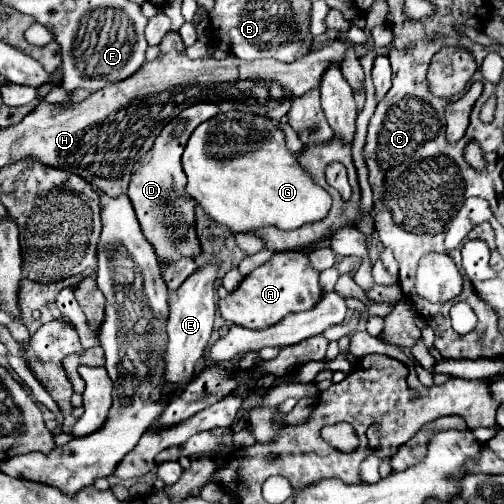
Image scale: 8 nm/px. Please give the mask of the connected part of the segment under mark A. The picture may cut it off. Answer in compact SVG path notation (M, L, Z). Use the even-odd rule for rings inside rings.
M279 252L269 262L265 262L249 276L245 276L235 292L221 298L219 312L227 322L251 330L261 330L277 324L291 312L303 312L313 308L321 298L321 294L323 292L319 286L319 272L313 270L307 254Z

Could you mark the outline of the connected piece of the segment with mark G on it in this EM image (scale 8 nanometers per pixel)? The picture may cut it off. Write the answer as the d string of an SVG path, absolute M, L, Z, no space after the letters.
M233 110L227 116L205 120L191 134L183 170L187 174L185 192L231 232L253 232L269 224L293 230L325 218L331 208L331 196L303 172L287 150L283 132L265 116Z

